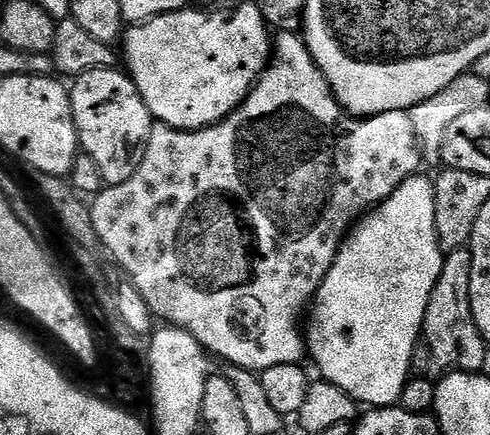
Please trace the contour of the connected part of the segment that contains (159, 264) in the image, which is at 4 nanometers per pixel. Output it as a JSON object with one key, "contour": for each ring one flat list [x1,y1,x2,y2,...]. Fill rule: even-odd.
{"contour":[[279,32,273,38,270,60,261,77,250,94,223,121,218,121,207,129,173,129,167,125,155,124,132,179,103,188,93,198,90,214,101,248,106,248,114,256,115,263,119,265,115,266,130,278,159,322,188,331,188,335,196,338,207,354,214,356,215,353,216,356,223,357,226,365,261,371,276,367,276,363,296,365,303,360,304,333,300,322,313,302,314,294,324,283,348,230,363,214,388,199,402,181,415,176,419,172,418,164,421,166,423,161,418,136,407,110,388,111,367,118,347,113,334,97,328,79,312,59,305,40,297,32]]}

